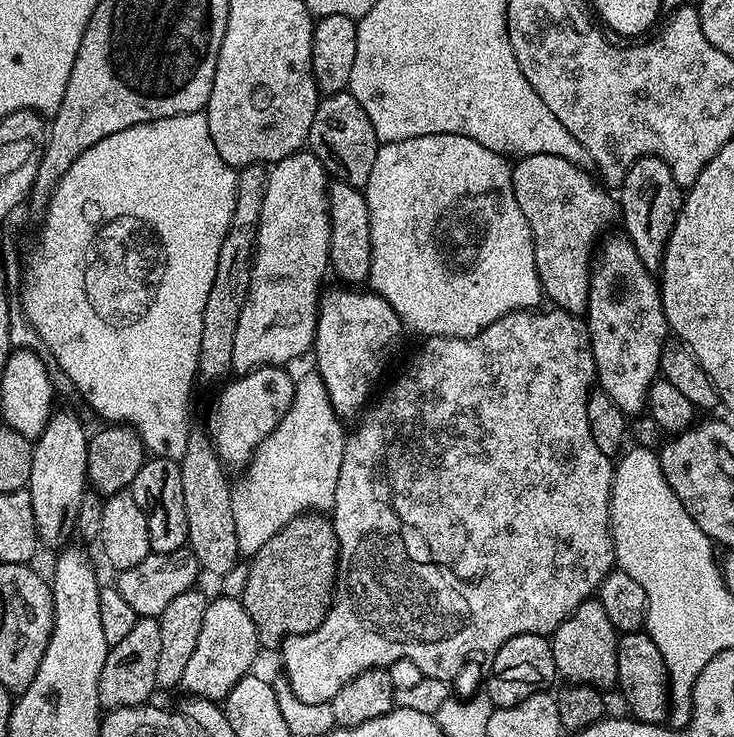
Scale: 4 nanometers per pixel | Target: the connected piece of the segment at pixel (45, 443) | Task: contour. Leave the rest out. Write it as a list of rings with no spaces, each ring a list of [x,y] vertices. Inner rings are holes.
[[[53,411],[46,430],[35,437],[30,466],[30,506],[34,506],[34,522],[41,545],[60,550],[73,538],[79,506],[88,484],[86,450],[89,433],[80,420],[68,412]]]

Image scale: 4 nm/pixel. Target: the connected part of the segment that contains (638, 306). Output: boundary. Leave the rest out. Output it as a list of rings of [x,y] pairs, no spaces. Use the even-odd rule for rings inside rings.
[[[611,236],[603,241],[604,249],[603,244],[599,249],[600,261],[597,264],[595,261],[590,272],[586,327],[592,343],[599,391],[610,394],[610,398],[614,398],[616,405],[625,414],[640,414],[645,411],[648,403],[650,386],[660,376],[660,355],[664,341],[669,339],[670,329],[666,322],[657,277],[648,272],[646,266],[642,266],[642,258],[638,258],[627,236]]]

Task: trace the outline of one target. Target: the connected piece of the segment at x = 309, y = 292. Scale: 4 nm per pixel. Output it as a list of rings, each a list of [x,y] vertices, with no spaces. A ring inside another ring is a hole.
[[[301,150],[294,153],[293,156],[287,156],[282,158],[278,163],[271,165],[268,172],[268,181],[266,182],[266,194],[262,198],[262,214],[260,215],[260,221],[258,222],[258,234],[256,235],[256,252],[252,255],[252,277],[250,278],[250,290],[248,291],[248,297],[246,298],[246,306],[242,306],[242,318],[238,318],[238,334],[234,338],[234,358],[232,359],[232,372],[236,374],[243,374],[245,372],[252,372],[256,368],[271,368],[273,366],[288,366],[291,360],[296,360],[304,351],[313,347],[316,338],[316,316],[320,313],[320,298],[322,295],[322,287],[320,283],[324,280],[324,271],[329,271],[330,265],[328,263],[328,255],[330,254],[330,218],[328,217],[328,186],[330,183],[330,177],[324,170],[324,165],[321,164],[320,159],[311,152],[311,150]]]

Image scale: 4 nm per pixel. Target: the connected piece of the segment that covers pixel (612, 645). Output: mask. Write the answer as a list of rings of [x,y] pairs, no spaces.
[[[593,598],[582,602],[574,614],[570,614],[550,634],[554,666],[561,677],[565,676],[568,684],[589,684],[592,688],[608,690],[616,684],[618,674],[618,633],[602,610],[599,599]]]

